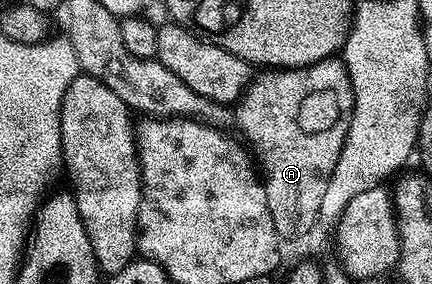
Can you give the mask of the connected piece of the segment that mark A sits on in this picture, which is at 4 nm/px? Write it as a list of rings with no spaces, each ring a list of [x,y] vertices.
[[[336,57],[303,68],[267,73],[261,77],[258,75],[236,103],[236,125],[251,142],[250,149],[262,170],[269,214],[273,214],[273,226],[277,234],[284,241],[295,240],[316,227],[322,195],[325,194],[329,178],[341,156],[341,146],[347,137],[354,96],[347,68],[342,59]]]

